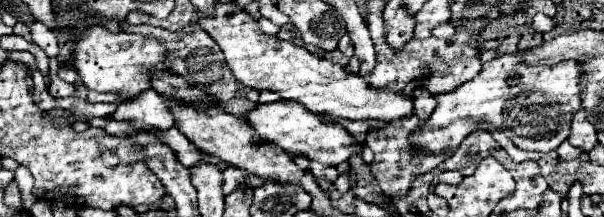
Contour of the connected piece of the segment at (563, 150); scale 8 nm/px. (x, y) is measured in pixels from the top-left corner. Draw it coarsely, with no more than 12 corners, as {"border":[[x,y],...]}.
{"border":[[570,142],[558,146],[558,156],[562,160],[574,160],[582,150],[570,146]]}

